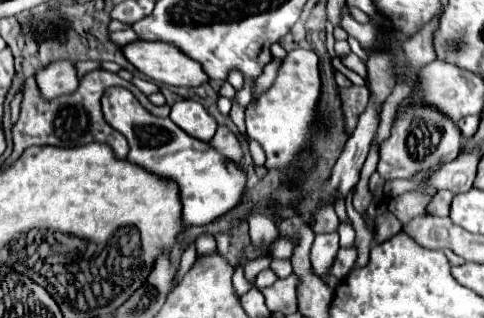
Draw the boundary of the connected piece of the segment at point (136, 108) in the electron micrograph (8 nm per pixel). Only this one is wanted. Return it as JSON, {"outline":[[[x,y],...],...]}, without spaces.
{"outline":[[[108,88],[102,96],[102,114],[114,130],[126,136],[130,146],[128,162],[142,166],[158,178],[176,182],[182,202],[182,222],[186,226],[210,224],[214,218],[226,214],[240,202],[246,186],[246,174],[236,164],[222,158],[210,144],[182,134],[170,118],[150,114],[128,88]]]}

